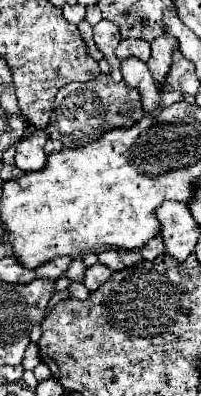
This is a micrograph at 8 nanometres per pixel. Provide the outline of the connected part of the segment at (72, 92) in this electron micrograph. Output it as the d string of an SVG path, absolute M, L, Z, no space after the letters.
M99 74L89 82L71 82L63 86L55 96L51 122L47 132L53 140L61 140L65 148L81 148L95 142L101 134L115 128L131 128L143 118L139 92L129 88L123 80L113 82L109 74Z

